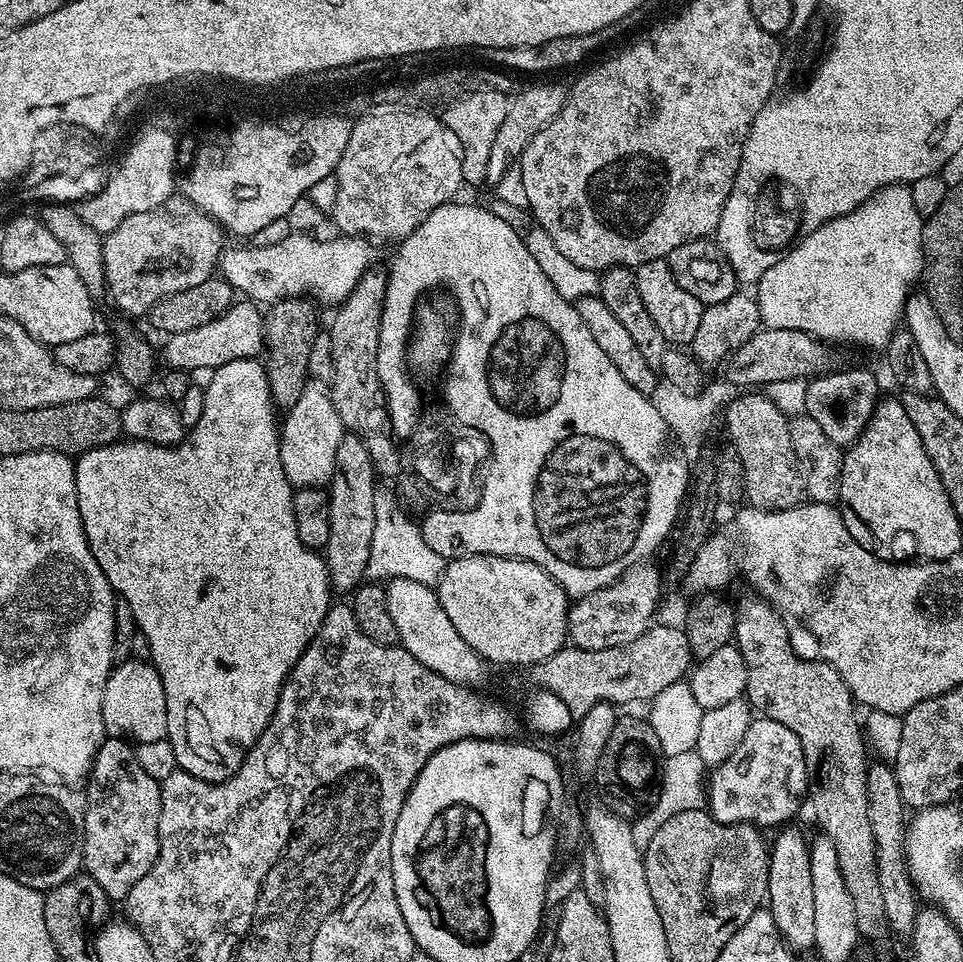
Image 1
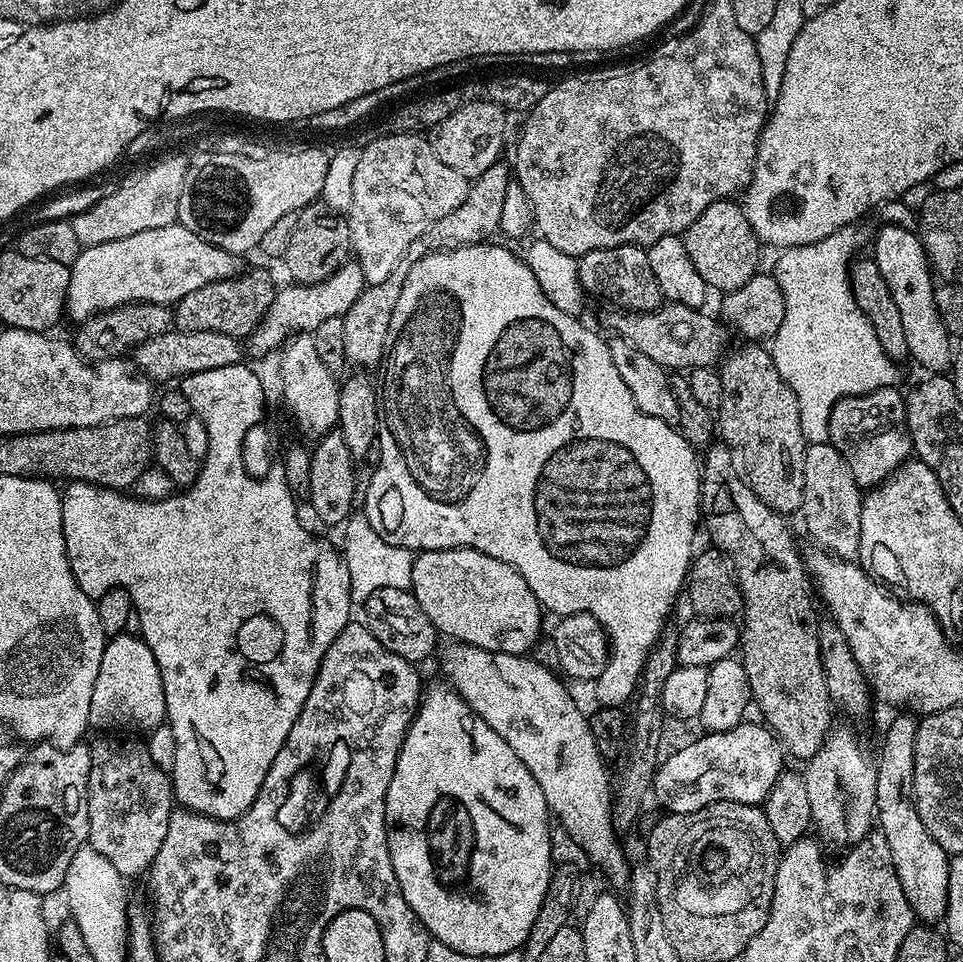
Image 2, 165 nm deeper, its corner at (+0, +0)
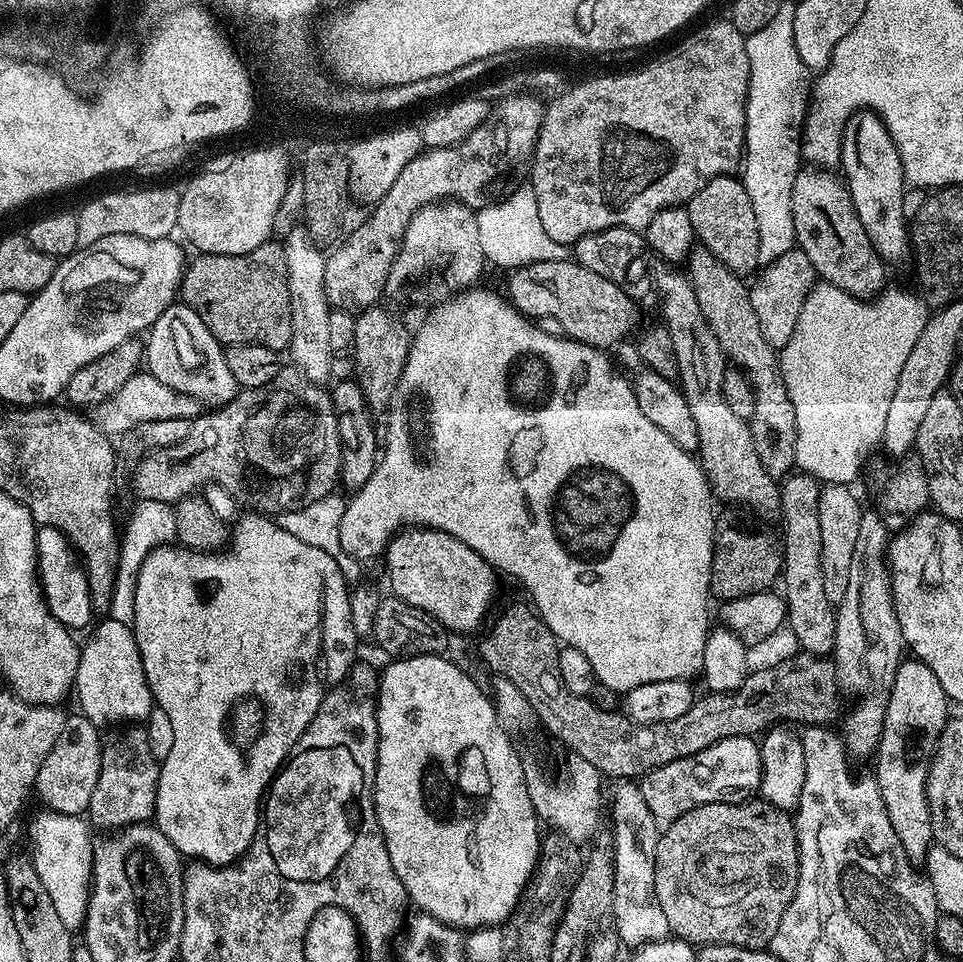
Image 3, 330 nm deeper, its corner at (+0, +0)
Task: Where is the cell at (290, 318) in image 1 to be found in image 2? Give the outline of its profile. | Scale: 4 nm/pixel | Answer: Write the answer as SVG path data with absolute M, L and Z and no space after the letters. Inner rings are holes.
M313 202L296 213L294 235L290 238L290 246L282 258L282 264L288 267L295 283L317 284L333 276L342 265L349 263L351 252L352 239L347 219Z

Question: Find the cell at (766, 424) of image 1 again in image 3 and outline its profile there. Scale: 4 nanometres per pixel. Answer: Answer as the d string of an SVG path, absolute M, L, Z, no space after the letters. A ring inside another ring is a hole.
M703 246L693 247L688 255L686 275L692 284L694 298L698 298L698 306L702 306L702 314L714 338L720 343L720 349L743 372L752 387L754 414L750 423L754 450L758 450L762 466L766 466L772 477L783 478L796 468L794 408L784 385L784 377L780 375L777 353L768 345L766 338L762 338L754 306L750 306L749 285L729 268L722 266L722 262L718 262L718 258L714 258L714 254L710 254L710 250Z

